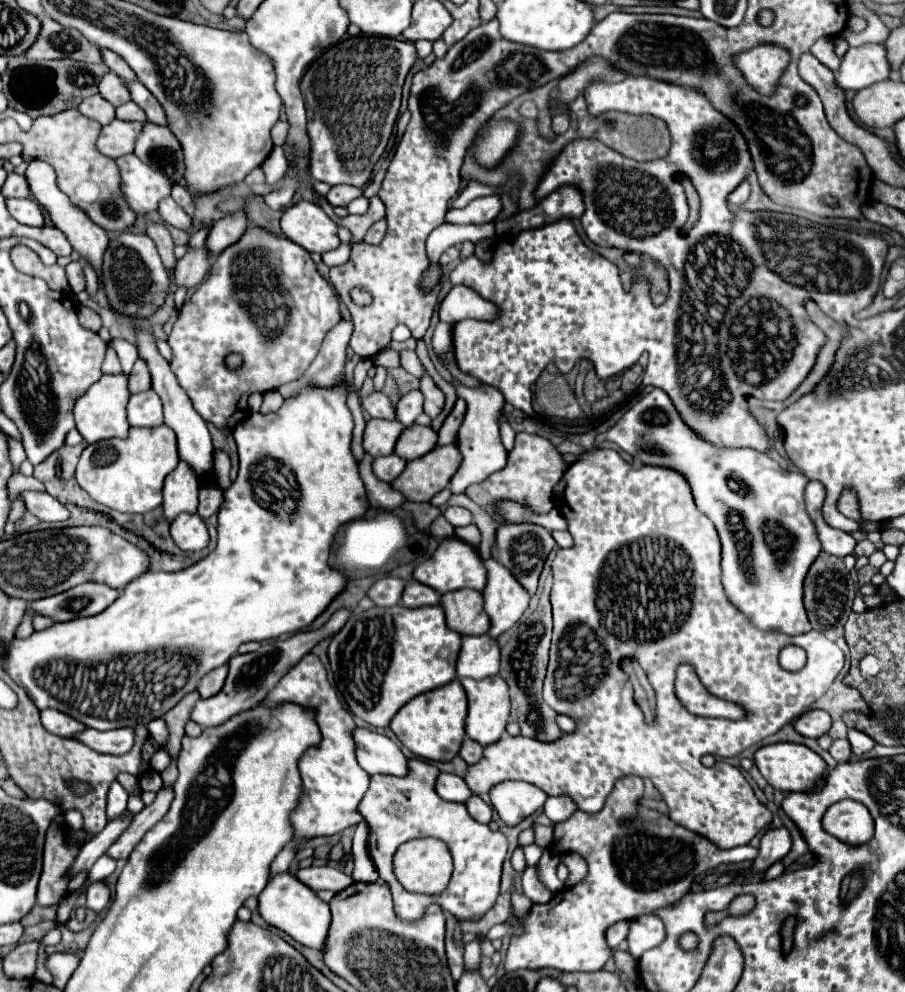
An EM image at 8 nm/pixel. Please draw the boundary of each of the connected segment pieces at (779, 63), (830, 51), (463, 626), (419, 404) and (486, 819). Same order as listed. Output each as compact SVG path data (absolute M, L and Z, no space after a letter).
M762 43L734 55L734 65L744 75L746 83L760 95L774 95L780 77L788 69L790 51L780 45Z
M830 37L818 39L818 43L812 45L810 53L812 53L822 65L826 65L828 69L838 69L838 65L840 65L840 59L838 59L836 53L834 53L834 43L832 43Z
M474 589L444 593L440 605L446 613L448 629L460 635L484 635L490 627L488 615L482 609L484 597Z
M410 391L396 405L396 419L404 427L414 425L416 417L422 413L422 407L424 407L424 395L422 395L422 391Z
M480 797L468 799L466 801L466 809L468 809L468 813L470 813L472 819L476 819L476 821L480 821L484 825L488 825L492 821L492 807L486 805Z

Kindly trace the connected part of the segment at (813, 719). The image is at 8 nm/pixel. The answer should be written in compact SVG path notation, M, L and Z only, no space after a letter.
M812 709L812 711L806 711L802 717L798 717L796 721L792 721L792 727L804 735L804 737L812 737L812 739L818 739L820 735L828 733L830 729L830 715L826 711L820 711L820 709Z

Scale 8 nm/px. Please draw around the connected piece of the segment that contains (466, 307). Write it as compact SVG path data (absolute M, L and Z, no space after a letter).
M466 285L452 287L440 305L440 321L448 325L456 325L464 319L492 321L498 317L498 307L492 301L482 299L482 295L478 295L476 291L470 291L470 287Z

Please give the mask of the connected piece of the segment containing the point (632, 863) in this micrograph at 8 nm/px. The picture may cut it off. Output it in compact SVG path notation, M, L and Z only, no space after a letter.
M624 777L618 779L610 797L606 799L606 805L598 813L582 813L576 811L568 821L556 823L554 827L554 841L552 841L552 853L562 855L566 851L578 853L588 863L588 877L576 885L562 889L554 893L554 897L546 905L534 903L522 917L518 917L522 925L520 935L512 935L510 947L506 953L504 969L516 971L516 969L556 969L556 971L598 971L604 967L604 963L614 957L614 951L606 943L606 929L616 921L636 919L640 915L654 913L656 909L662 909L666 905L672 905L678 901L692 885L694 877L714 869L720 863L738 863L738 861L752 861L758 855L758 849L752 845L740 845L734 849L720 849L706 837L692 833L690 829L674 823L668 815L658 813L656 809L644 807L638 803L638 799L644 793L644 783L640 777Z

